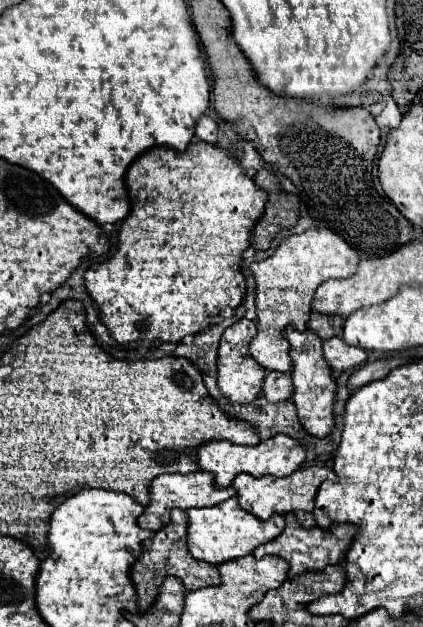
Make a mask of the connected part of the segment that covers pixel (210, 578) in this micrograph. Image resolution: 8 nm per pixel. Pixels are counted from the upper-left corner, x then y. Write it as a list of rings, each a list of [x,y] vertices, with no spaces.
[[[174,509],[172,511],[172,519],[170,525],[158,533],[154,533],[152,539],[144,541],[142,545],[142,557],[136,561],[136,565],[132,567],[132,581],[136,585],[136,593],[138,593],[138,607],[140,611],[150,611],[152,601],[156,601],[156,595],[160,591],[160,585],[164,581],[164,577],[178,577],[182,579],[182,583],[186,585],[186,589],[200,589],[200,587],[208,587],[208,585],[220,585],[220,575],[218,569],[214,565],[208,565],[204,561],[198,561],[192,557],[192,553],[188,553],[188,545],[184,545],[184,537],[188,531],[188,517],[184,517],[186,511],[182,509]]]

